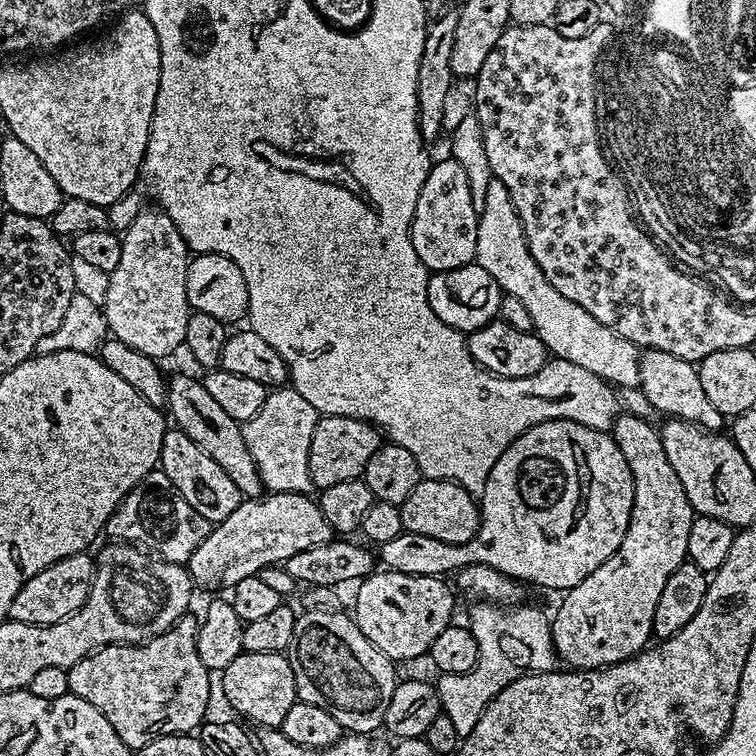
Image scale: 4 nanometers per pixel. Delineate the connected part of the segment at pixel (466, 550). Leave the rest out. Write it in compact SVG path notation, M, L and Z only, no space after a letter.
M551 420L525 430L514 442L510 442L510 446L506 446L502 458L498 458L498 462L494 462L494 470L490 470L488 481L484 487L484 495L479 497L478 500L480 525L476 531L476 537L470 543L437 544L435 542L425 542L418 534L413 532L403 532L398 534L398 538L393 538L391 542L379 545L376 556L385 569L401 572L402 574L444 578L449 575L448 571L451 573L453 570L465 568L468 564L485 564L528 586L537 584L540 588L567 590L578 586L578 582L582 582L582 578L586 578L586 574L594 574L594 570L598 570L598 566L602 566L602 562L606 562L606 558L610 558L610 554L614 554L614 550L618 550L618 546L622 546L622 538L626 538L626 526L630 522L630 510L633 502L634 482L630 474L630 466L626 466L626 458L622 458L622 450L618 450L618 446L609 433L599 432L597 428L591 428L590 426L582 426L578 422Z

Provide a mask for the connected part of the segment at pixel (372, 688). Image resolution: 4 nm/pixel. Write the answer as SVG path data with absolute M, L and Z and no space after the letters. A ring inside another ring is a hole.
M313 608L304 610L296 617L294 638L290 649L290 659L294 670L296 694L302 702L310 702L314 706L322 706L336 719L341 729L352 734L372 734L384 723L386 706L390 706L390 694L394 694L398 683L397 665L362 634L355 619L344 610Z

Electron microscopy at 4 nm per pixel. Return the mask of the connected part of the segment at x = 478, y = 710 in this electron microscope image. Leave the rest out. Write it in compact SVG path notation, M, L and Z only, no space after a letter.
M496 602L473 603L470 627L478 642L478 662L466 674L443 674L435 681L443 715L454 722L460 737L469 736L488 703L510 682L530 672L550 672L557 667L549 617L536 608L501 606Z

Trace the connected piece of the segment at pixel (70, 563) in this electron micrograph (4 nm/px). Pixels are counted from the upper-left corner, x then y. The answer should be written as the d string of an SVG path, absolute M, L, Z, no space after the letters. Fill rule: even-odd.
M87 551L78 554L70 554L34 574L14 594L14 602L10 602L8 620L16 626L35 626L45 628L47 624L57 624L80 609L86 602L86 598L92 589L92 573L94 571L94 560Z

